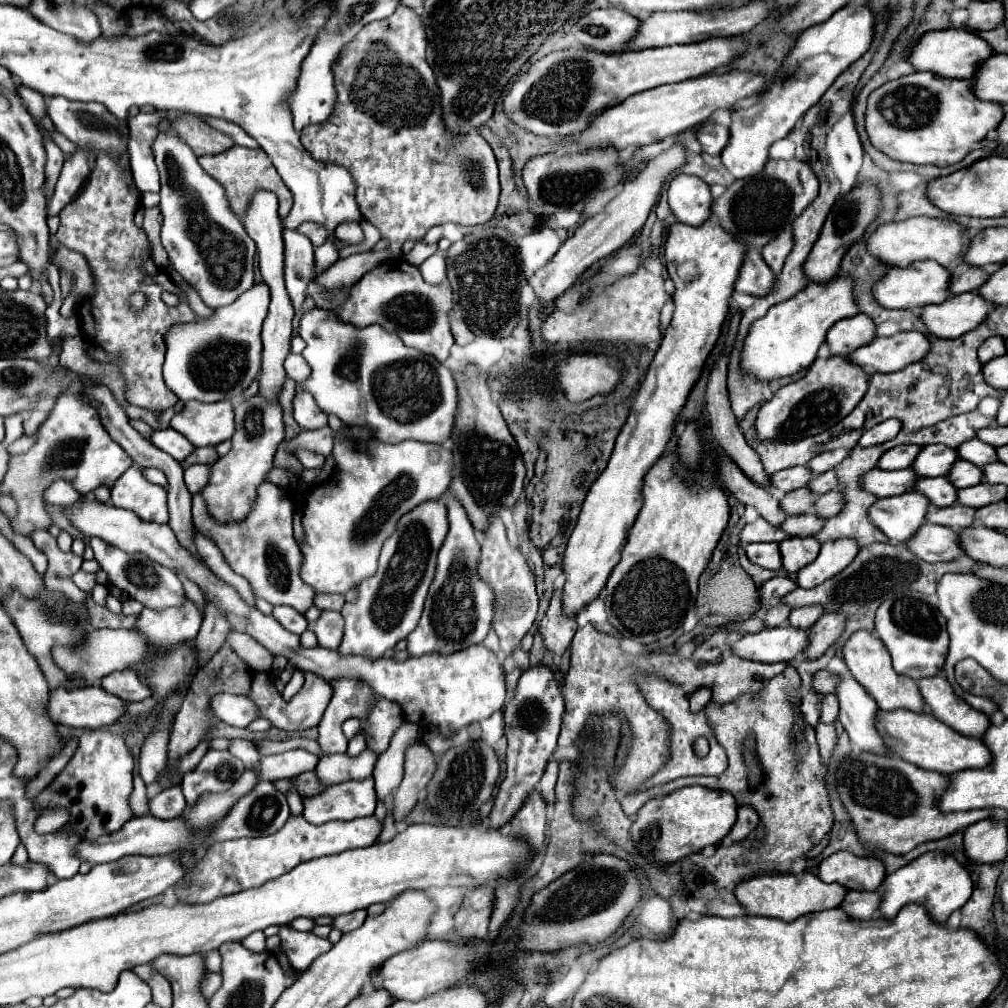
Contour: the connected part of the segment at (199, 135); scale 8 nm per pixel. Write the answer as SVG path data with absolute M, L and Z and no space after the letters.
M181 115L171 123L181 137L183 143L187 143L197 157L201 155L217 155L221 151L227 151L233 147L233 139L225 133L219 133L217 129L209 127L207 123L199 121L191 115Z

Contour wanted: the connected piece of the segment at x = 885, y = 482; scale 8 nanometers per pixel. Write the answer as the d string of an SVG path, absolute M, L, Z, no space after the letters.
M871 469L859 479L861 487L873 493L875 497L891 497L891 495L913 491L915 481L917 481L917 475L913 473L913 469L897 469L897 471Z

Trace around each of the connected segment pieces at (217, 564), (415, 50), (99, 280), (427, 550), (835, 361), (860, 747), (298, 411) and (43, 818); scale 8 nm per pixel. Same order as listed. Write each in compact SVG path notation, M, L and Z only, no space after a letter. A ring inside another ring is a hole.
M263 483L259 487L253 511L243 523L215 523L207 515L207 505L203 497L199 493L193 495L193 523L201 531L199 533L194 528L195 547L199 547L199 555L205 555L207 567L215 571L225 583L233 585L237 593L251 607L255 606L253 593L263 597L271 605L289 605L299 613L305 613L313 605L315 591L299 577L303 555L293 539L293 501L295 501L293 493L273 483ZM219 549L223 551L223 555ZM227 563L231 565L231 569ZM248 581L253 585L253 592Z
M399 5L399 9L381 21L369 23L365 25L359 35L343 49L343 53L339 55L339 59L333 65L333 73L335 73L335 87L339 93L337 105L335 105L335 113L333 117L323 123L323 125L311 125L307 129L301 131L301 141L305 145L305 149L319 161L331 161L331 163L339 163L343 165L355 179L357 183L357 199L359 199L359 211L363 215L365 221L369 221L371 225L375 225L381 233L383 239L389 241L389 253L391 257L401 257L403 251L403 243L407 239L411 241L421 241L423 235L433 227L433 225L443 225L443 223L457 223L457 225L479 225L479 223L487 223L495 209L497 209L497 199L499 199L499 177L497 177L497 161L495 155L489 147L489 143L477 133L469 133L465 137L453 137L451 133L447 133L443 121L441 121L441 101L439 101L439 87L435 83L435 75L431 71L431 67L425 61L425 49L427 49L427 39L425 39L425 29L421 23L421 17L405 5Z
M107 155L97 157L97 167L91 173L87 185L81 189L81 195L77 195L77 199L73 199L61 211L61 225L59 225L59 231L57 231L57 239L67 249L85 255L85 259L89 261L89 265L93 269L93 275L95 275L97 295L93 295L91 299L85 299L77 309L83 333L91 341L95 341L99 347L103 347L107 353L119 353L121 355L121 361L117 365L121 367L121 371L125 375L125 381L127 381L127 401L131 401L139 407L151 409L151 411L163 411L163 409L169 409L177 403L175 393L171 389L167 389L167 385L163 381L163 375L161 375L163 355L165 355L163 335L167 333L167 329L171 325L195 321L197 315L187 305L187 299L181 293L181 289L173 281L169 281L167 273L159 271L159 267L155 265L155 261L151 257L151 245L147 241L145 231L135 227L135 223L133 223L133 215L139 207L139 191L133 187L133 177L129 177L131 173L127 173L127 167L129 167L127 163L129 161L125 161L125 159L115 161ZM135 291L145 293L147 299L149 299L149 305L139 313L133 313L129 309L129 295L135 293ZM163 291L183 295L183 297L179 297L181 303L177 307L167 307L167 305L163 307L163 301L161 301Z
M441 501L421 503L399 519L397 531L381 549L377 573L357 587L357 601L347 603L341 611L345 619L345 637L339 645L341 655L365 655L379 659L387 649L393 649L417 627L429 585L435 577L437 553L447 529L447 509Z
M845 357L817 359L803 379L781 387L771 401L761 405L755 419L757 437L761 441L793 443L803 437L819 435L837 425L847 413L851 413L855 405L863 399L867 387L867 373L861 367L847 361Z
M839 673L839 683L835 695L841 705L839 721L843 723L851 743L857 751L871 751L879 755L889 755L887 747L881 741L879 731L875 729L875 699L849 675Z
M297 391L293 407L295 407L295 421L299 423L301 429L319 429L327 425L327 415L319 409L311 393Z
M51 809L45 811L43 815L39 815L39 819L35 821L35 833L53 833L57 829L61 829L69 819L67 809Z

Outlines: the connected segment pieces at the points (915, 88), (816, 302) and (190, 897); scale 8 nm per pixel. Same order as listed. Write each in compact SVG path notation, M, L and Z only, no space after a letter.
M911 73L881 85L869 95L865 129L873 147L895 161L949 167L959 163L971 151L971 145L985 139L987 131L995 129L1001 119L1001 105L977 99L971 81Z
M835 277L829 283L809 283L795 297L771 307L765 317L751 325L741 349L741 373L769 383L807 369L815 361L827 331L837 321L857 313L853 281L849 277Z
M291 815L287 825L273 833L271 837L255 837L255 839L235 839L235 841L221 841L207 849L203 859L195 865L193 871L175 885L175 895L183 903L207 903L215 897L239 893L251 887L259 887L265 881L271 881L299 863L311 861L323 855L335 855L349 849L369 847L375 843L377 835L381 833L381 823L371 817L361 817L353 821L327 821L323 825L311 825L305 821L303 815Z

